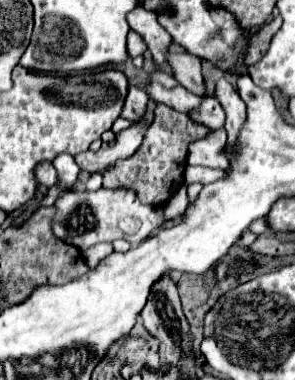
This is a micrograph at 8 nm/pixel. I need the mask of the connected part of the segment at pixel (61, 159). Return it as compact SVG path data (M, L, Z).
M58 154L52 163L58 174L58 183L50 188L50 192L41 201L40 205L44 207L54 205L54 200L62 196L62 192L70 192L80 174L80 168L70 154Z

